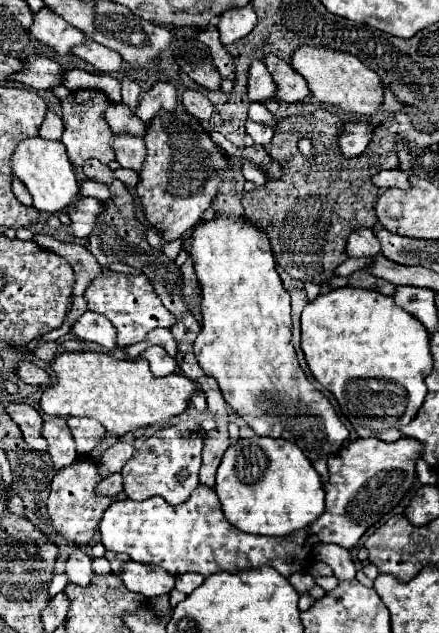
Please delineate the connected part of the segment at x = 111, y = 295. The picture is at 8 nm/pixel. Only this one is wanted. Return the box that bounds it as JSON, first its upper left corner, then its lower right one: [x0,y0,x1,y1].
[85,272,175,348]

